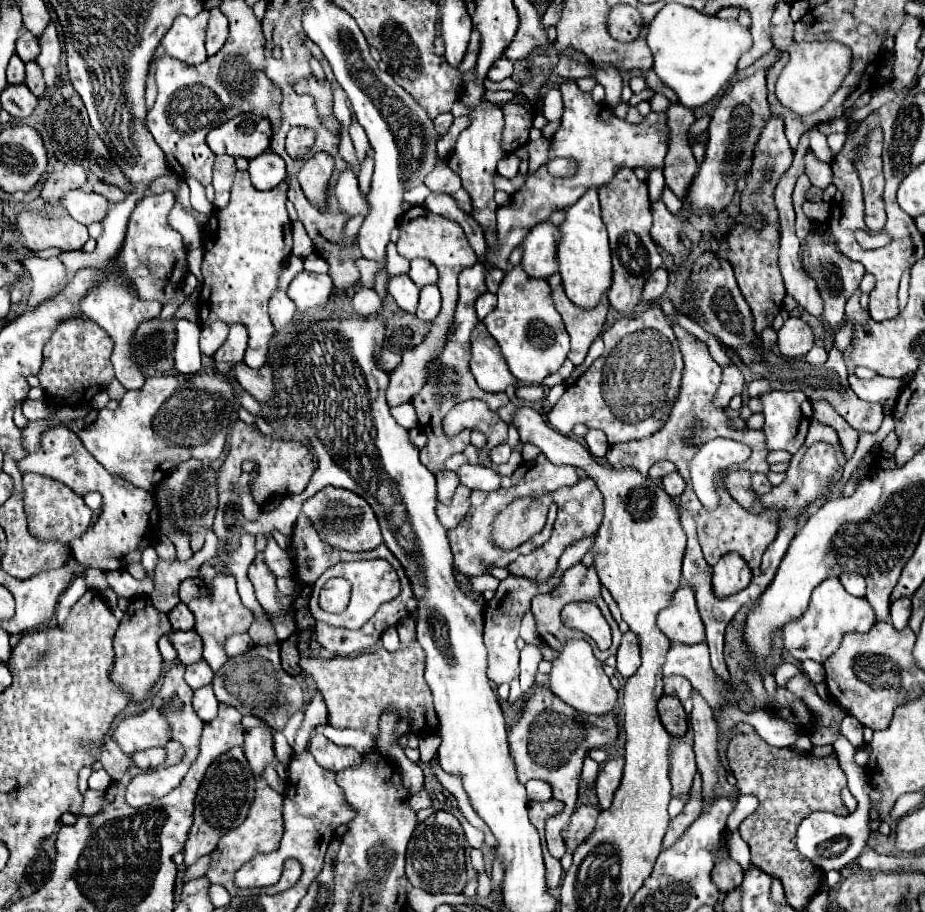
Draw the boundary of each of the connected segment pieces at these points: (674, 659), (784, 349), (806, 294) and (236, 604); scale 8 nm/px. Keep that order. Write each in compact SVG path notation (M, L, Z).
M707 643L673 645L667 653L665 673L687 677L693 689L703 695L703 699L709 703L711 709L725 707L729 703L735 703L735 705L743 703L743 691L737 691L731 685L727 685L711 669Z
M789 317L777 331L777 335L779 335L777 347L783 357L799 359L805 357L813 347L813 331L799 317Z
M805 133L800 138L795 151L795 159L791 163L791 167L785 171L785 175L779 179L777 183L777 189L775 189L775 205L779 209L779 217L781 217L781 249L779 249L779 267L781 267L781 273L783 273L783 281L785 281L785 287L787 287L787 295L791 295L805 311L809 311L811 315L815 315L819 321L821 321L821 315L823 315L823 301L821 301L821 295L817 291L817 285L815 285L815 279L809 277L809 273L803 269L801 261L799 261L799 251L801 251L801 245L799 245L799 239L795 235L795 211L793 211L793 205L791 205L791 193L793 193L793 187L795 187L795 181L805 171L805 151L809 147L809 133Z
M217 575L213 581L213 589L209 589L207 597L201 597L189 603L189 609L195 615L195 631L201 635L205 645L203 659L209 663L213 671L219 671L221 665L227 661L227 653L223 649L225 639L233 633L245 633L253 621L253 613L247 607L243 607L235 585L237 583L233 575Z

